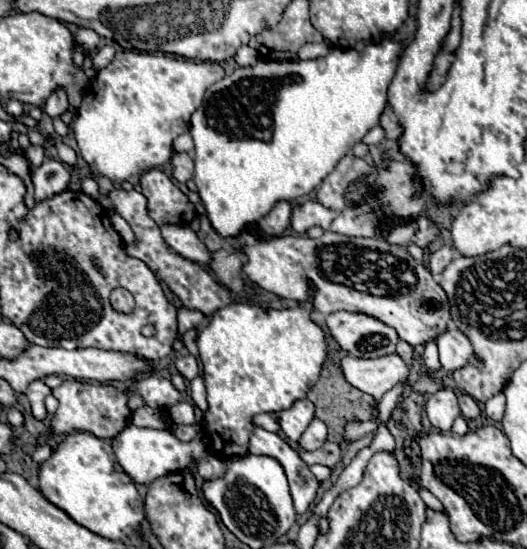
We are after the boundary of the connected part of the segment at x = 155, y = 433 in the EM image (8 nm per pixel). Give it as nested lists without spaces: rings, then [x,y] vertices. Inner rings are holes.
[[[128,425],[122,433],[118,433],[112,439],[112,449],[122,465],[122,469],[132,477],[134,483],[150,483],[156,477],[168,475],[168,473],[181,472],[188,467],[188,463],[196,457],[208,457],[210,451],[204,443],[204,437],[196,437],[190,442],[182,442],[170,431],[158,431],[158,429],[144,429],[136,425]],[[158,445],[158,447],[156,447]],[[172,445],[172,447],[170,447]]]

